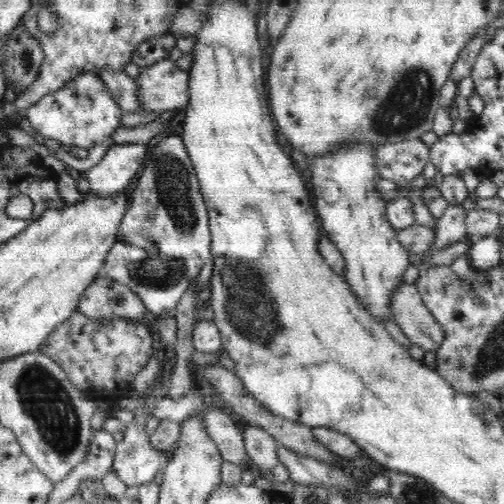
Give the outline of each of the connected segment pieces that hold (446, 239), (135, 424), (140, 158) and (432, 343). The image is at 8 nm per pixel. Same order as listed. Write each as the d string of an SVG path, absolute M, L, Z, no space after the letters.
M448 204L434 228L434 249L441 249L462 240L466 236L465 216L467 210L461 204Z
M151 394L144 395L148 395L148 400L144 400L142 404L138 404L137 408L134 408L136 418L131 424L127 425L123 439L117 442L112 463L112 470L116 472L120 480L122 480L122 482L124 482L128 487L138 487L141 484L152 482L155 474L158 474L160 471L162 472L167 462L171 459L170 454L166 454L166 452L162 452L161 450L156 450L149 443L149 436L146 434L144 427L147 419L150 418L149 412L154 410L156 401L158 400L155 400Z
M144 143L110 145L102 159L84 172L87 174L90 192L110 197L132 187L150 148L150 144Z
M402 281L391 294L389 310L411 344L436 352L445 337L444 329L424 306L416 285Z

